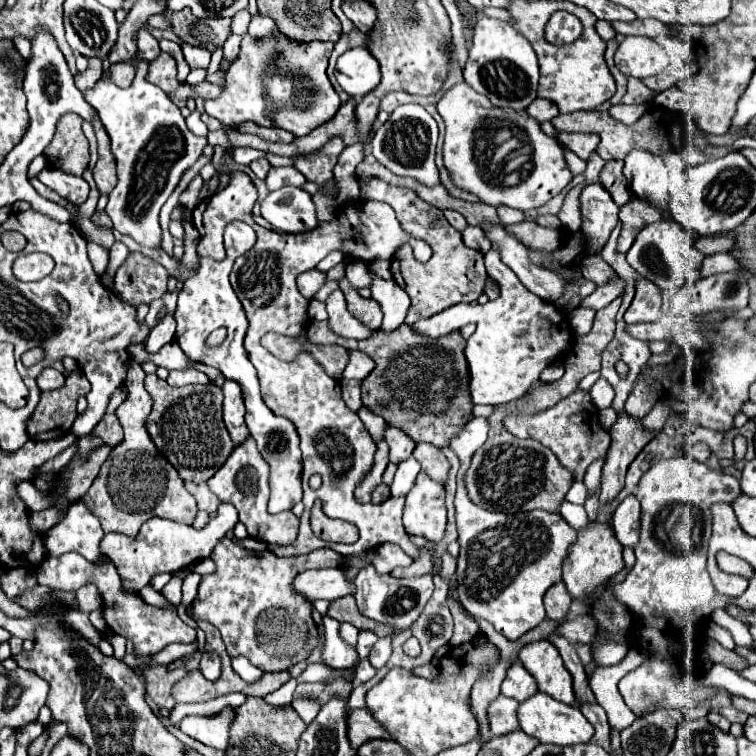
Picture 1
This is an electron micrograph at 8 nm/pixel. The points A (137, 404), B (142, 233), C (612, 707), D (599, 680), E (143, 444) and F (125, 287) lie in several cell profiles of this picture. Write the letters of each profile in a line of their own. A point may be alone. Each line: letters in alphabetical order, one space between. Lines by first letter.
A E
B
C D
F

